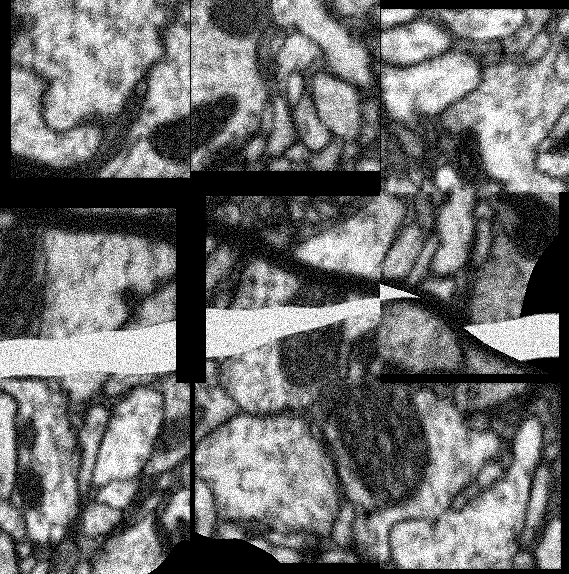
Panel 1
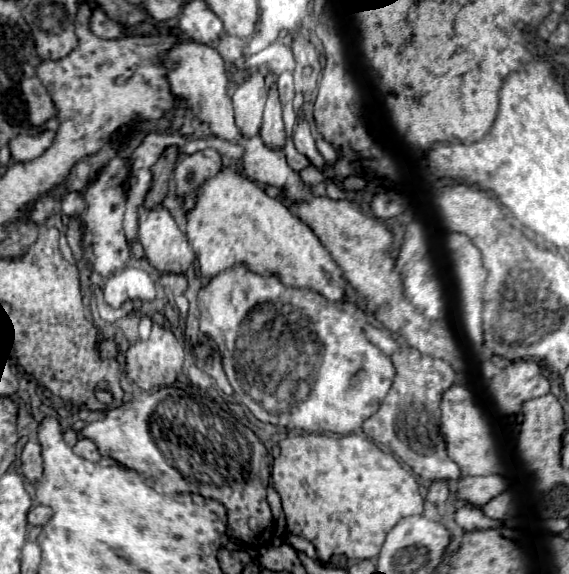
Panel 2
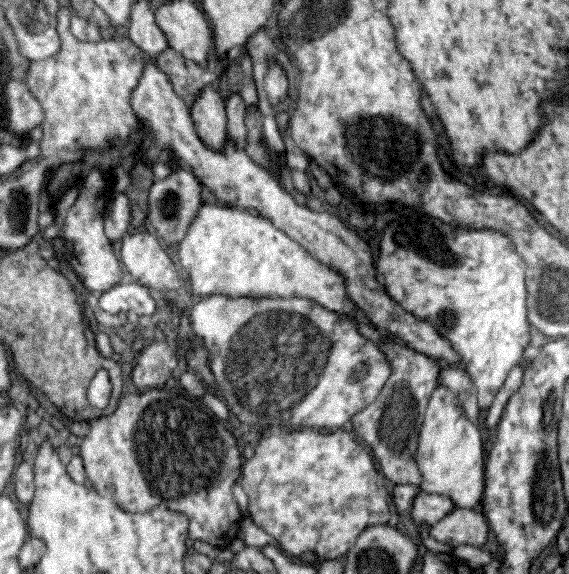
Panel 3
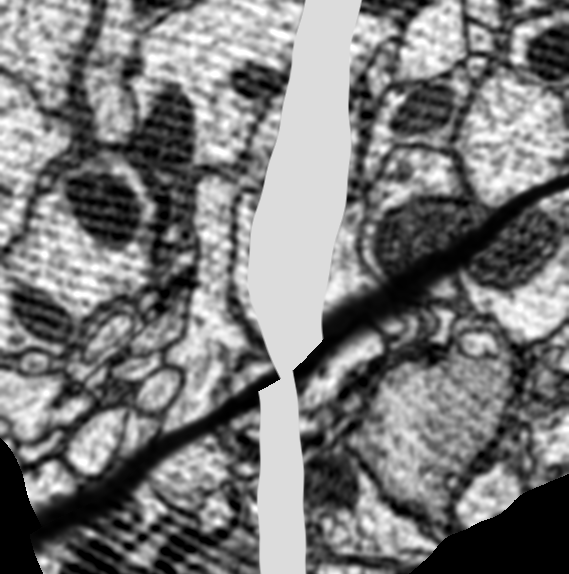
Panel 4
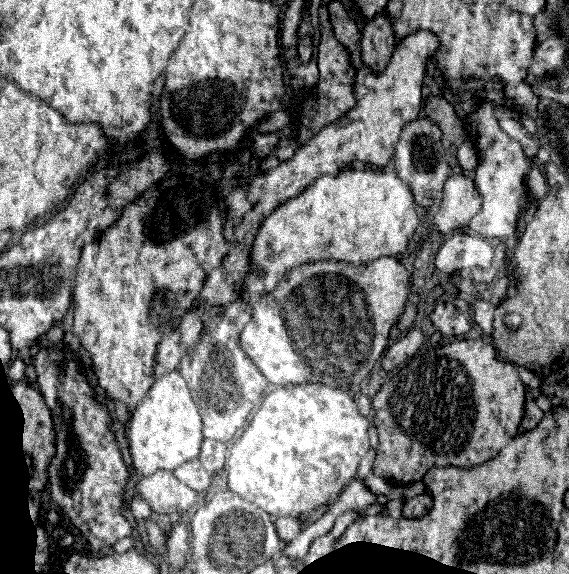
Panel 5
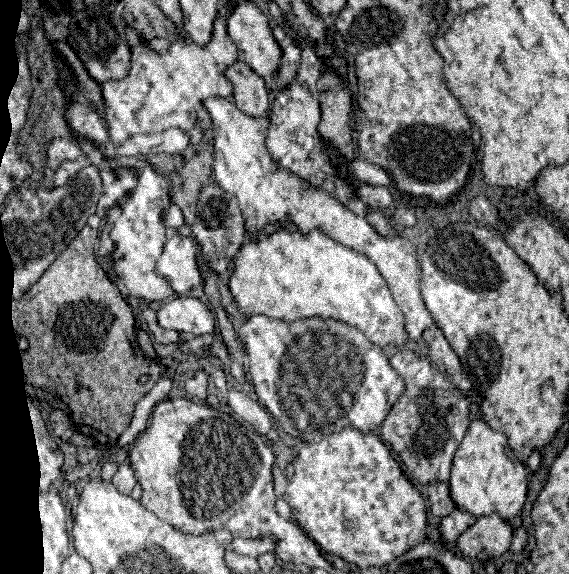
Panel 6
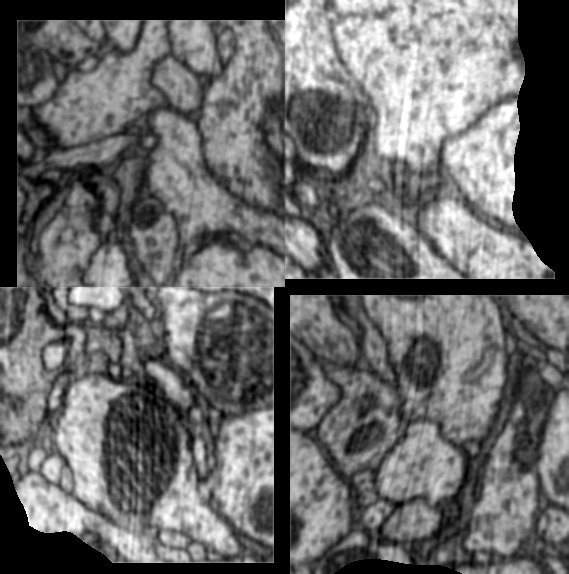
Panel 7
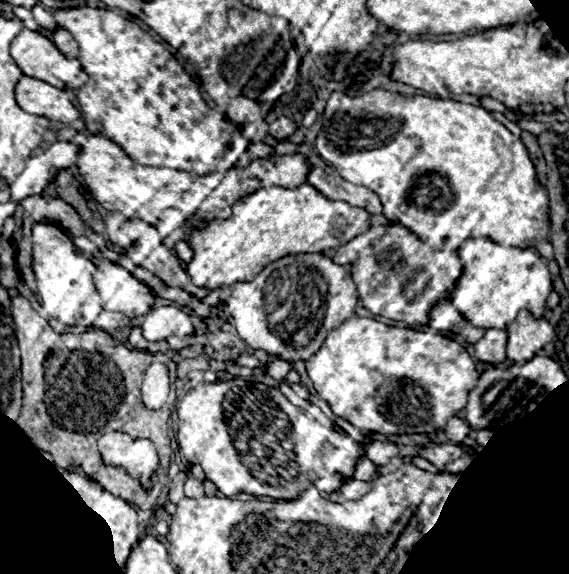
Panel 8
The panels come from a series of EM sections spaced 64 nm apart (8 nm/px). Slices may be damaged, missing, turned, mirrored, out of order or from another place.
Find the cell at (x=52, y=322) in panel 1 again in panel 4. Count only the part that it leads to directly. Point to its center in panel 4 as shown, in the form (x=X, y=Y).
(x=204, y=62)

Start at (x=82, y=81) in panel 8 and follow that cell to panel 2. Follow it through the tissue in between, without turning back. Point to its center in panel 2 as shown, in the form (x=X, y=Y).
(x=235, y=3)

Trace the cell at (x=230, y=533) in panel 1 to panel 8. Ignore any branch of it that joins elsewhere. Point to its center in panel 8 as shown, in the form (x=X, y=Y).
(x=457, y=430)

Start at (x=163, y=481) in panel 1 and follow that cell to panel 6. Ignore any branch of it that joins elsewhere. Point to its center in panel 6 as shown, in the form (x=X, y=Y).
(x=440, y=501)

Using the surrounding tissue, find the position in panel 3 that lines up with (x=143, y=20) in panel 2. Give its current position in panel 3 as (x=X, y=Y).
(x=104, y=27)

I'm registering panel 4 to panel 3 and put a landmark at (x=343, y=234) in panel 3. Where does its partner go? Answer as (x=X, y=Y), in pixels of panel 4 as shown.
(x=203, y=208)

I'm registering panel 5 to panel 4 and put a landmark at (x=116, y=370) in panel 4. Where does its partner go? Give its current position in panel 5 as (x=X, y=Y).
(x=335, y=19)

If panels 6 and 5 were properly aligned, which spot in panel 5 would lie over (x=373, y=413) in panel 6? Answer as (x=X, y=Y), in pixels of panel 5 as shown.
(x=277, y=363)

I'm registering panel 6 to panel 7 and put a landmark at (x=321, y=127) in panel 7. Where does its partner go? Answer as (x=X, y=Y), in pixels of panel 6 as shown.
(x=424, y=156)

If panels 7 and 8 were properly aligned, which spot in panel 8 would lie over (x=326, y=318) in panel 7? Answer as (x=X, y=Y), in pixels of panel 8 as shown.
(x=318, y=209)

